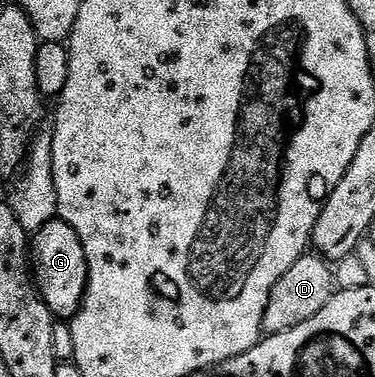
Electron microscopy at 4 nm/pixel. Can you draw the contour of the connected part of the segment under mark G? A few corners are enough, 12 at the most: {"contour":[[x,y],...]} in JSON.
{"contour":[[49,222],[32,274],[55,319],[81,310],[90,277],[80,236]]}

